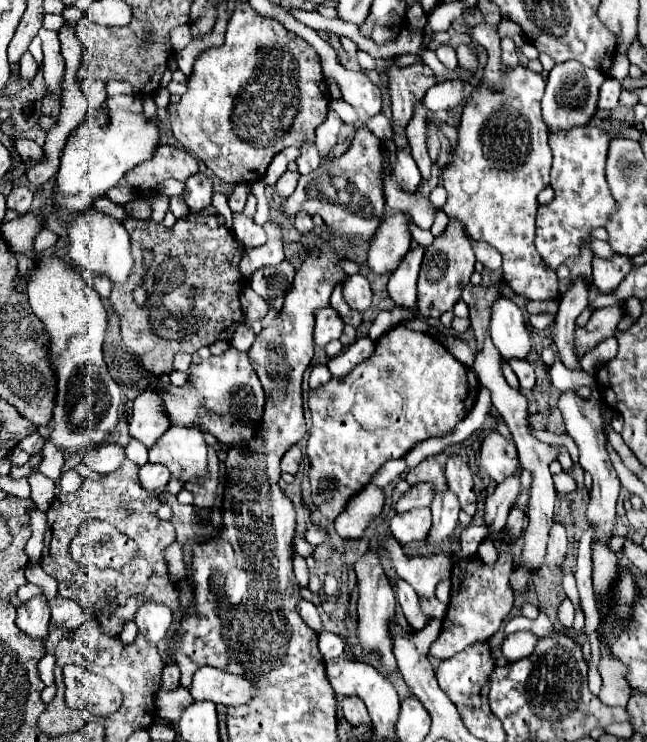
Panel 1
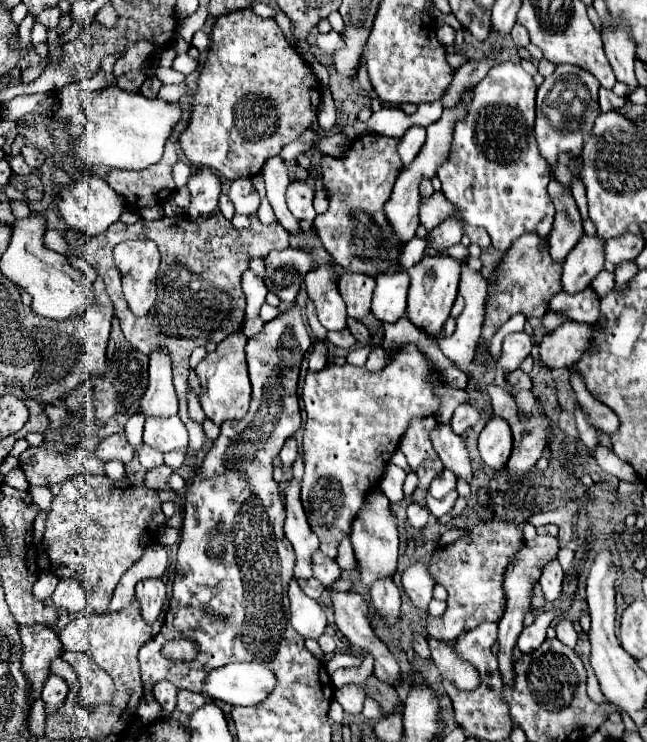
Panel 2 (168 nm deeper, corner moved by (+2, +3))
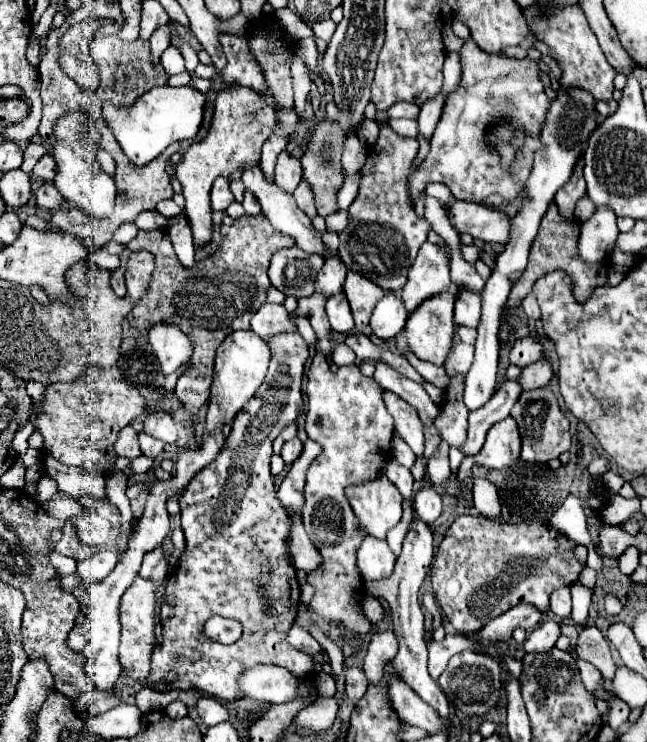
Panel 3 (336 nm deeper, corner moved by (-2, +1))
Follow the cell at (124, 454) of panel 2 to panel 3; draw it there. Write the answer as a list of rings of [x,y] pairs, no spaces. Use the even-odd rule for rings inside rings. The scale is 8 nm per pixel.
[[[125,426],[119,432],[119,438],[115,442],[115,452],[117,456],[125,456],[125,458],[139,458],[141,456],[141,448],[137,442],[137,432],[133,426]]]

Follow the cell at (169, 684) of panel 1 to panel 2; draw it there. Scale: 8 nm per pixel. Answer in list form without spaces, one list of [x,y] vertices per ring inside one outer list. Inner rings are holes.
[[[167,680],[157,682],[157,686],[153,686],[153,696],[157,696],[157,702],[163,706],[163,710],[173,714],[177,704],[177,688],[171,682]]]

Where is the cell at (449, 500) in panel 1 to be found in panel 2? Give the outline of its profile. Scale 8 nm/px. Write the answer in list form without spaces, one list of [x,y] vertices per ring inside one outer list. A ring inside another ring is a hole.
[[[443,470],[441,476],[437,476],[433,482],[431,482],[431,488],[429,488],[429,494],[437,500],[443,500],[451,490],[457,488],[457,478],[451,470]]]

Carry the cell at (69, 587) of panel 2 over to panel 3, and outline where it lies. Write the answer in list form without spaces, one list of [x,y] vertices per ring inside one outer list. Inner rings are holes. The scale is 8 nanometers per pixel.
[[[97,550],[87,560],[77,564],[77,574],[79,574],[79,578],[85,586],[93,584],[93,582],[99,582],[105,576],[109,576],[109,572],[115,568],[117,560],[119,560],[119,556],[115,552]]]

